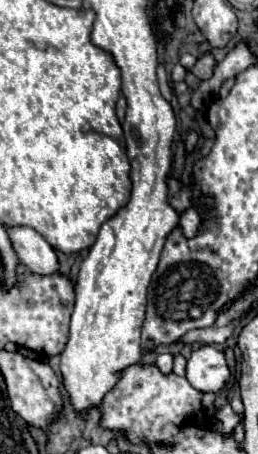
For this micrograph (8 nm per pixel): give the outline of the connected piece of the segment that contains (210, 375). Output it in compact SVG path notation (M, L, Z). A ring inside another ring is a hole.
M201 346L193 350L189 362L187 362L187 374L185 378L189 384L201 392L219 392L231 372L225 362L225 354L213 346Z

